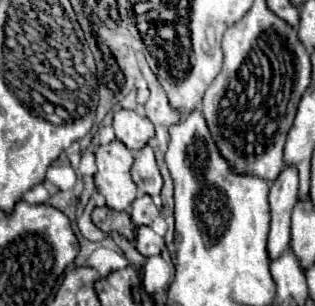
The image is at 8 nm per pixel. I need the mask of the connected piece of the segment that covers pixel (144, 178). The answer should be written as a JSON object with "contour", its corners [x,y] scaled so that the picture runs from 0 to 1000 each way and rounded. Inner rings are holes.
{"contour":[[[463,471],[463,484],[432,497],[432,516],[419,536],[419,588],[457,634],[470,634],[470,641],[508,634],[514,575],[508,575],[508,556],[495,542],[489,490],[476,471]]]}

